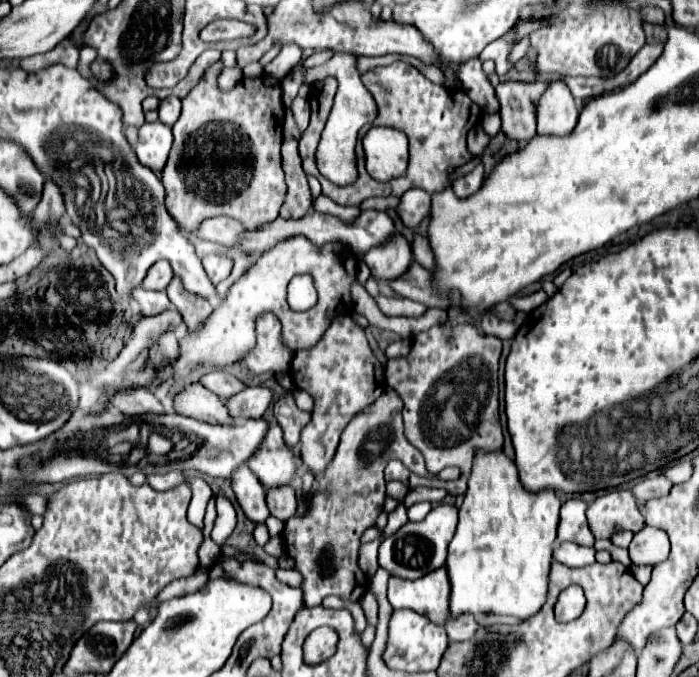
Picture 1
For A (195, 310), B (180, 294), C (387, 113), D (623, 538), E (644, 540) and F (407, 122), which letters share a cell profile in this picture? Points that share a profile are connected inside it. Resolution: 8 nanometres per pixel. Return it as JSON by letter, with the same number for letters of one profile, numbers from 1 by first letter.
{"A":1,"B":1,"C":2,"D":3,"E":4,"F":2}

